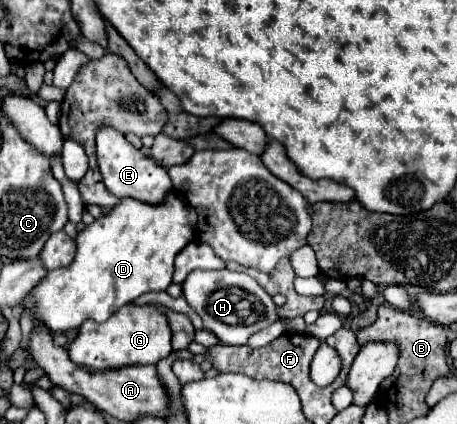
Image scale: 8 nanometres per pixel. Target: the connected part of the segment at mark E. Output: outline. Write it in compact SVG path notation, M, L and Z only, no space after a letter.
M99 126L97 130L97 162L107 190L117 198L133 196L137 200L157 204L165 198L167 192L173 190L167 168L141 154L141 150L137 150L119 130L113 130L109 126Z

